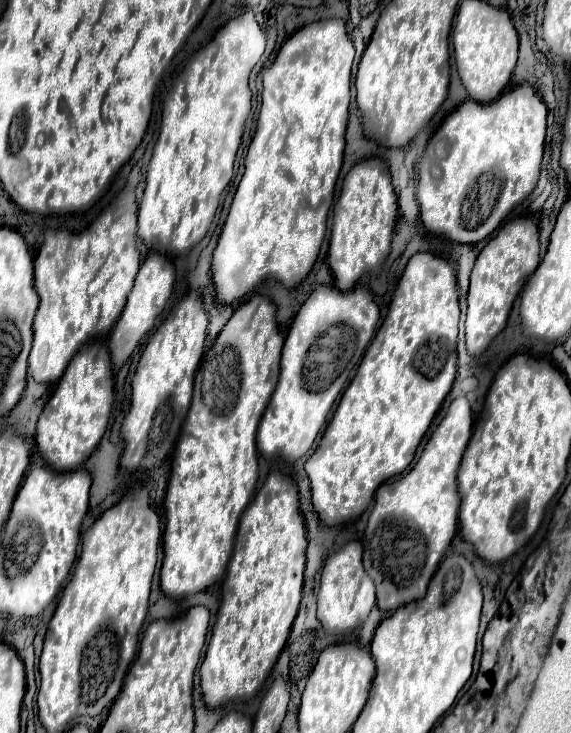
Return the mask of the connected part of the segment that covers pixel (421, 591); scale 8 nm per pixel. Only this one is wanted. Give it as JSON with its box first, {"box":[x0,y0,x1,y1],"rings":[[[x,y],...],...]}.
{"box":[363,397,473,611],"rings":[[[457,397],[445,419],[431,433],[423,455],[401,479],[383,483],[377,489],[375,505],[363,537],[363,565],[377,587],[377,607],[395,611],[411,601],[423,599],[427,585],[449,547],[459,513],[457,469],[473,429],[473,415],[467,397]]]}

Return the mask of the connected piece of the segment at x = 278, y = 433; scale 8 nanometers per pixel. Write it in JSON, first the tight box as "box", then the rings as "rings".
{"box":[257,285,379,463],"rings":[[[321,285],[309,295],[283,345],[279,383],[257,429],[259,453],[279,453],[293,463],[311,449],[351,371],[361,363],[377,321],[379,307],[365,287],[339,291]]]}

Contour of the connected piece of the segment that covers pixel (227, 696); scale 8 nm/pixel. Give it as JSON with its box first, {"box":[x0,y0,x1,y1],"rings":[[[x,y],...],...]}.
{"box":[199,471,307,707],"rings":[[[271,471],[265,485],[257,491],[255,499],[249,503],[239,521],[235,551],[229,561],[227,577],[221,589],[221,607],[213,625],[213,637],[199,669],[203,701],[207,707],[219,707],[237,695],[251,695],[265,683],[267,675],[281,655],[281,649],[289,637],[293,619],[299,609],[305,571],[305,549],[307,537],[303,515],[299,511],[297,485],[291,477],[279,471]]]}

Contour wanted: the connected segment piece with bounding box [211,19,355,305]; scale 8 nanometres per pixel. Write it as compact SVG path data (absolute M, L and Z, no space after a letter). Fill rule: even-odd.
M325 19L293 33L273 65L263 75L263 103L257 131L245 157L245 173L237 185L219 243L213 251L215 299L231 305L253 291L263 279L273 277L285 287L299 285L317 261L327 231L327 213L333 205L335 183L343 165L347 113L351 101L351 65L355 47L341 19Z

